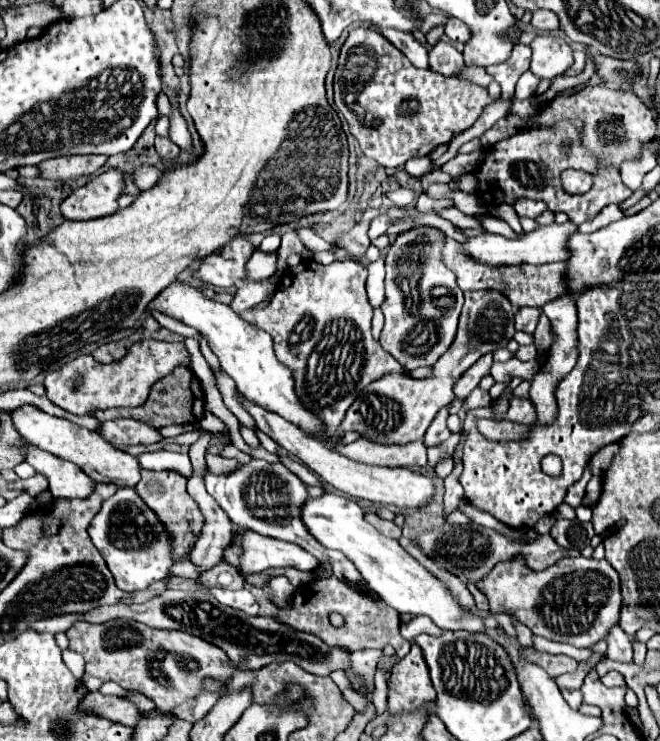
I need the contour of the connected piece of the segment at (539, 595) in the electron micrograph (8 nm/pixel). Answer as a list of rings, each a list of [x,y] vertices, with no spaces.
[[[516,555],[498,563],[490,575],[478,583],[478,589],[488,597],[492,611],[512,611],[534,635],[574,647],[594,647],[608,637],[610,629],[618,625],[620,619],[620,579],[606,559],[562,557],[552,567],[534,571]]]

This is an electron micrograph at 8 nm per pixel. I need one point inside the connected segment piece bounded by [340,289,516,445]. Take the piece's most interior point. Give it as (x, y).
(395, 410)

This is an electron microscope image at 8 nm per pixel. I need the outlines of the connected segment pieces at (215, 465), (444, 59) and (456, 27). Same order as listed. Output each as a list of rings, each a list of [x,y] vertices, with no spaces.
[[[206,453],[205,457],[208,470],[213,474],[219,475],[230,473],[239,466],[239,463],[236,459],[215,456],[219,455]]]
[[[438,41],[432,49],[430,49],[430,69],[436,69],[438,73],[446,75],[446,77],[456,77],[460,79],[460,71],[466,67],[464,57],[458,49],[454,49],[450,43]]]
[[[448,17],[448,21],[446,21],[446,35],[448,35],[452,41],[462,41],[462,43],[466,43],[468,37],[470,37],[470,31],[468,31],[468,27],[466,27],[464,23],[460,23],[458,19]]]

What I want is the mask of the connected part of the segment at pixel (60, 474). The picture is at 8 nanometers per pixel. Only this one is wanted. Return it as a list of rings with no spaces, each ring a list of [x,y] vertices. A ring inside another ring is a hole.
[[[36,445],[24,447],[24,461],[30,463],[38,473],[48,479],[52,495],[58,497],[88,497],[94,489],[94,481],[78,467],[60,457],[54,457],[48,451],[42,451]]]

